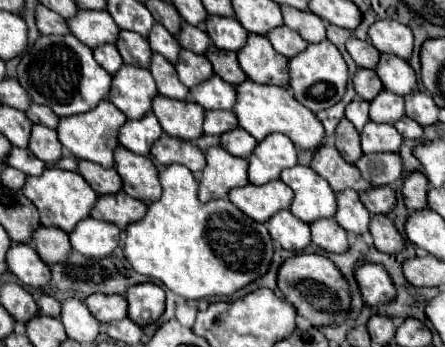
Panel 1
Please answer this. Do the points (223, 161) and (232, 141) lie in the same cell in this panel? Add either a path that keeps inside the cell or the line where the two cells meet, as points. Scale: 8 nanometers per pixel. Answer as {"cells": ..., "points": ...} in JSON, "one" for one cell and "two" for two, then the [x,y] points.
{"cells":"two","points":[[220,145],[222,145],[222,148],[225,148],[228,152],[230,152],[230,154],[233,154],[234,156],[239,156],[240,158],[248,159]]}

